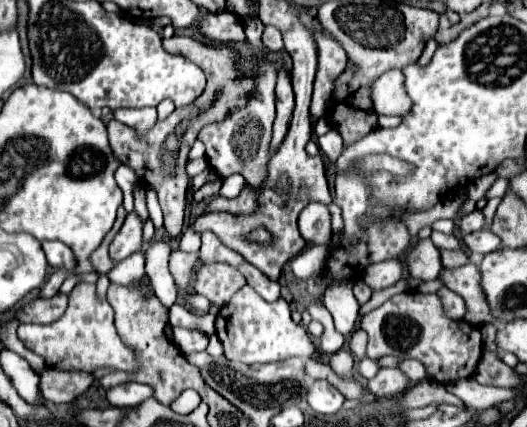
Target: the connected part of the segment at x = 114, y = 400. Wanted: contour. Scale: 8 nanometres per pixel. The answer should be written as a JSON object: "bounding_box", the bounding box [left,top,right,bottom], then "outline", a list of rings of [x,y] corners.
{"bounding_box":[106,382,154,406],"outline":[[[128,382],[128,384],[120,384],[112,390],[108,390],[106,396],[112,406],[138,406],[138,404],[142,404],[142,400],[152,398],[154,390],[146,384]]]}

